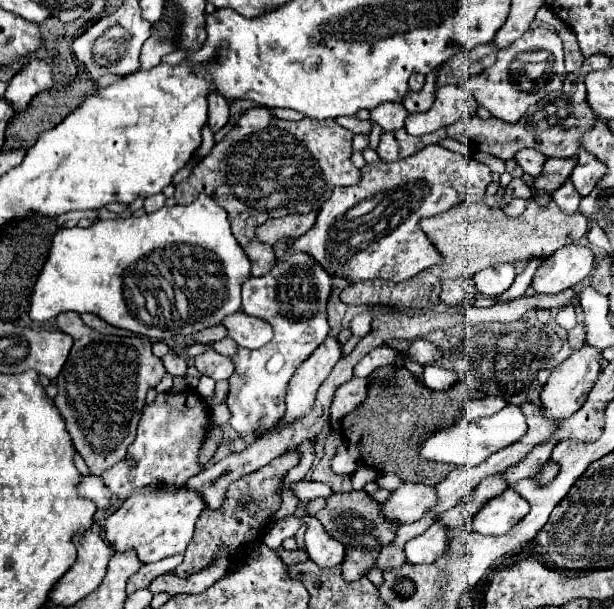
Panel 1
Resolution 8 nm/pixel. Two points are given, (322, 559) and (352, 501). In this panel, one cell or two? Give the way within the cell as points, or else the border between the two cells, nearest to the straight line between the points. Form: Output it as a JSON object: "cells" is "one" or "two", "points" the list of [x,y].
{"cells":"two","points":[[315,516],[322,523],[322,526],[324,526],[325,531],[328,532],[328,534],[331,534],[336,540],[339,540],[345,546],[345,549]]}

